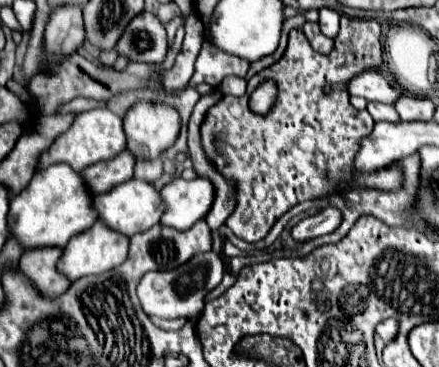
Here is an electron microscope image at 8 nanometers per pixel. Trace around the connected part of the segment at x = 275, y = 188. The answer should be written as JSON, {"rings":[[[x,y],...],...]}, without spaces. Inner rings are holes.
{"rings":[[[341,17],[341,29],[335,37],[335,49],[329,55],[317,53],[305,33],[301,29],[293,29],[289,33],[289,43],[283,53],[283,57],[273,63],[271,67],[259,71],[253,75],[247,83],[247,93],[237,99],[229,99],[227,95],[215,103],[201,125],[201,141],[207,141],[209,129],[213,133],[213,145],[215,145],[215,157],[211,159],[215,169],[233,183],[235,187],[235,211],[227,217],[227,227],[245,241],[259,241],[259,237],[265,237],[273,223],[289,211],[293,205],[301,203],[303,197],[319,199],[327,197],[331,193],[351,187],[359,189],[379,189],[379,191],[395,191],[405,183],[403,169],[397,163],[391,163],[387,167],[375,169],[375,171],[357,171],[353,169],[353,159],[359,153],[359,143],[367,133],[373,131],[373,117],[369,111],[359,111],[349,103],[347,83],[364,70],[378,68],[383,65],[383,53],[381,50],[381,25],[375,19],[351,19]],[[263,79],[275,79],[279,85],[279,95],[273,111],[263,115],[253,115],[247,107],[251,91],[263,81]],[[325,85],[331,87],[331,93],[325,93]]]}

